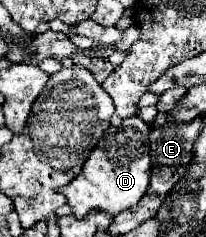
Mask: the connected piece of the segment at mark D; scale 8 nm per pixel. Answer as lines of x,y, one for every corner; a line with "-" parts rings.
131,116
121,122
121,126
109,126
107,134
99,140
95,150
91,150
83,170
59,192
65,194
73,216
83,218
91,210
105,210
109,214
119,214
125,208
135,206
149,186
151,158
149,158
149,126
139,118

